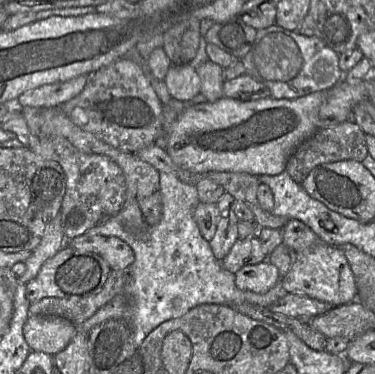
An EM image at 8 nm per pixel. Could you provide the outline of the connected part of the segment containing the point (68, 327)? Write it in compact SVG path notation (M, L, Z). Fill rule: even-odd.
M33 316L23 327L24 338L32 351L54 356L62 351L76 333L76 326L57 316Z

